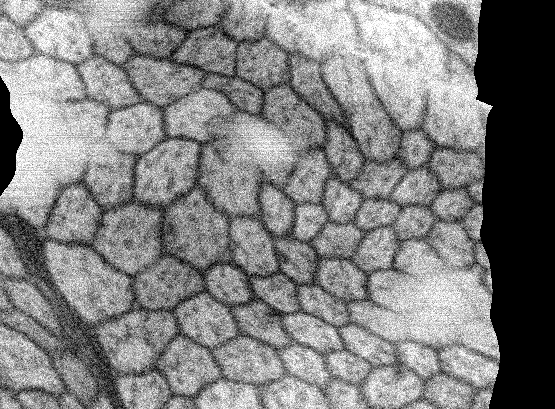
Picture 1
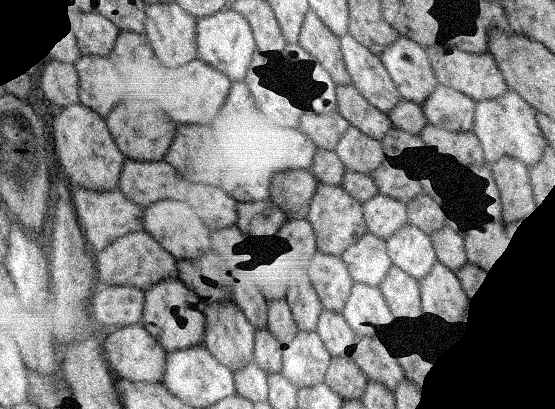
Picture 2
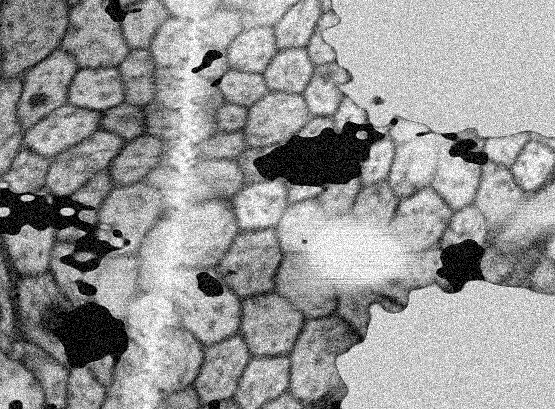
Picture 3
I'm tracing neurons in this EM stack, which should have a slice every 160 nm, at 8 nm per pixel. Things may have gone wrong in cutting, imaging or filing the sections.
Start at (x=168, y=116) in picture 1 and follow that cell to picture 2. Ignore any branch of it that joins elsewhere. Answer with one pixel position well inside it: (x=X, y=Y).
(x=226, y=41)

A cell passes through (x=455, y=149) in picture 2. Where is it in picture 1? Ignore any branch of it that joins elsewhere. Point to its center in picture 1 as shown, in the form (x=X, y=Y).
(x=463, y=171)

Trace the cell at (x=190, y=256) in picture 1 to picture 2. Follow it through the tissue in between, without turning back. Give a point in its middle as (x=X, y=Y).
(x=193, y=156)

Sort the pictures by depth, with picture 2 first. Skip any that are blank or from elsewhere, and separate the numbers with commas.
2, 3, 1

